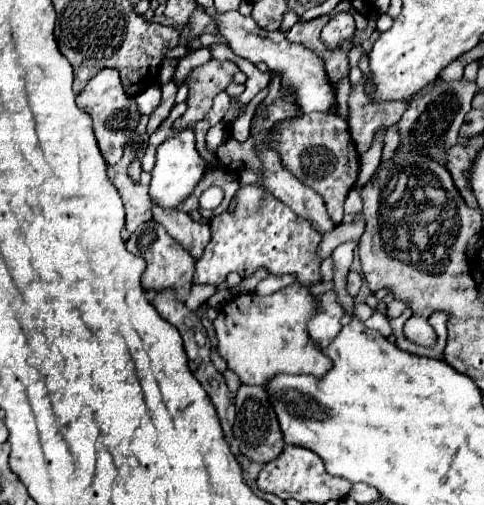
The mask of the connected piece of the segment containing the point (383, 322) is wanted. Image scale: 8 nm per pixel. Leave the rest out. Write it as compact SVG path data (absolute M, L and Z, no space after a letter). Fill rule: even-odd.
M375 311L369 319L367 319L367 327L369 329L375 329L379 333L383 333L383 337L389 337L391 335L391 325L389 325L389 319L385 315L381 315L379 311Z

